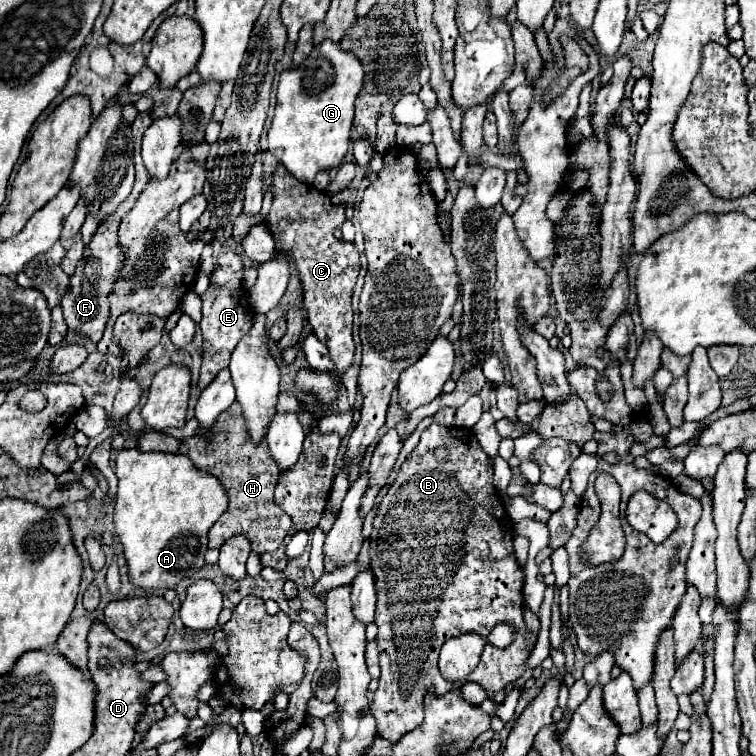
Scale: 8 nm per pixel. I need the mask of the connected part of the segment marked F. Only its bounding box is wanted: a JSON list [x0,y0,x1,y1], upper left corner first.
[61,113,153,341]

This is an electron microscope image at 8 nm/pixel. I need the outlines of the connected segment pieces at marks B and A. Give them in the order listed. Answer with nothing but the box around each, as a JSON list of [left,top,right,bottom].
[[371,423,529,743],[115,447,229,591]]

